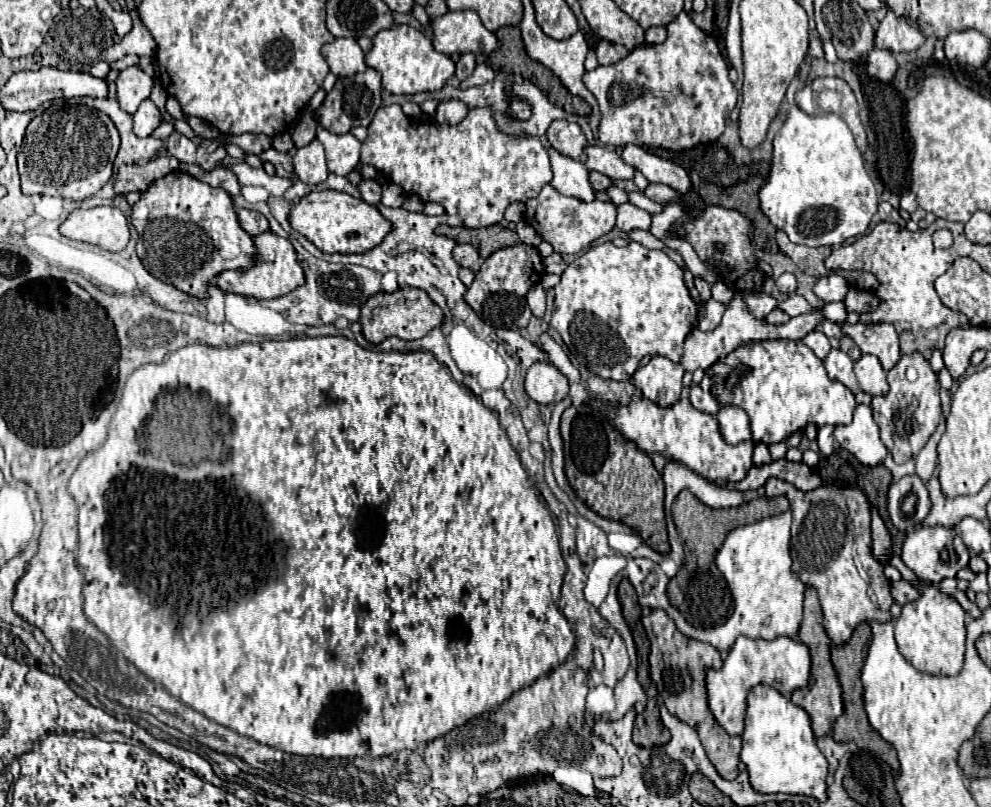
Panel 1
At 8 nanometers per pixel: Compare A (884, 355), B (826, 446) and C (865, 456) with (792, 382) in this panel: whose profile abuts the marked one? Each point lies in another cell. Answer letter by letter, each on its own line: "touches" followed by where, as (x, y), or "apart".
A: apart
B: touches (826, 424)
C: touches (849, 421)

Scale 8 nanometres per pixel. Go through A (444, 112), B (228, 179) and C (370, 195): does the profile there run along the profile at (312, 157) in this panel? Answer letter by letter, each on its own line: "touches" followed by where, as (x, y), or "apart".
A: apart
B: apart
C: apart

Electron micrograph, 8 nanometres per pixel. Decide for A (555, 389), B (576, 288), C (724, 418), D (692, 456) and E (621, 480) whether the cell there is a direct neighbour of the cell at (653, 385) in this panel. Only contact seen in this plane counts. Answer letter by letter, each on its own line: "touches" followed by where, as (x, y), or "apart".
A: apart
B: touches (666, 357)
C: apart
D: touches (656, 403)
E: apart

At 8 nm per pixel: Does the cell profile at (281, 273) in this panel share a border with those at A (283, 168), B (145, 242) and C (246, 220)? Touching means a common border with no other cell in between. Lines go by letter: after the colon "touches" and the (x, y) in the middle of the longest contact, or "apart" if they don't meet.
A: apart
B: touches (240, 268)
C: touches (261, 233)

